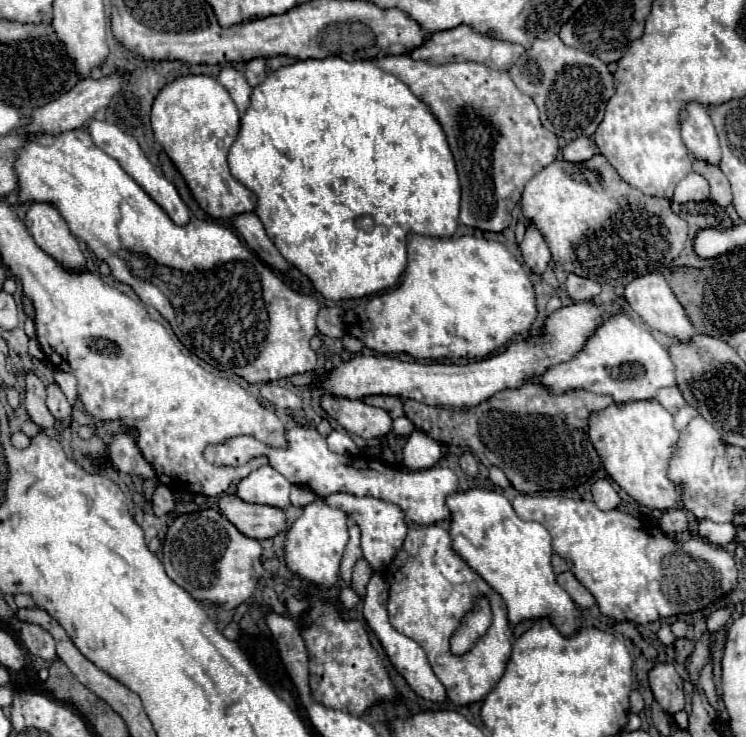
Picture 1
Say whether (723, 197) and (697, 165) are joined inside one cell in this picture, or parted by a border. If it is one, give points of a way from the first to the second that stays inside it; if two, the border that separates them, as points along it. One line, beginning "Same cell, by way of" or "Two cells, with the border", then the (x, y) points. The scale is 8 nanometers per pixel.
Same cell, by way of (713, 181)

